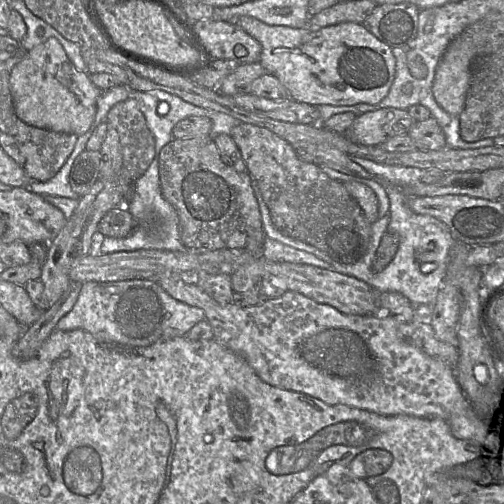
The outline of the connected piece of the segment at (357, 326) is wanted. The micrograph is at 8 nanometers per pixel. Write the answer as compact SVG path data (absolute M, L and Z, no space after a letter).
M165 275L155 282L174 298L201 308L213 329L214 339L241 356L264 382L272 386L304 393L329 405L344 404L379 415L441 418L449 424L456 438L475 442L501 441L476 414L459 387L453 369L404 341L399 329L400 321L391 314L345 314L289 290L278 297L262 299L254 306L240 307L215 301L198 285L185 282L179 275Z

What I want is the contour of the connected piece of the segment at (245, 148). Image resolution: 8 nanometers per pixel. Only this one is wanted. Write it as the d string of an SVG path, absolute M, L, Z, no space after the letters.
M241 122L230 136L258 184L274 226L283 235L316 247L329 264L355 265L364 260L371 224L342 182L329 178L319 165L301 160L286 140L264 127Z

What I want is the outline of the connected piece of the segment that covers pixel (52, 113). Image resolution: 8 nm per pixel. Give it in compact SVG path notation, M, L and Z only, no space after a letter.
M50 37L28 52L17 63L9 79L13 106L17 117L24 123L54 132L83 135L91 127L96 115L96 102L102 91L90 79L90 74L79 71L67 57L59 41Z

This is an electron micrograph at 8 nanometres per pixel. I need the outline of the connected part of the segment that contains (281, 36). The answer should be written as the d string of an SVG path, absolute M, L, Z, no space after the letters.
M242 16L231 23L238 25L261 44L258 63L266 73L275 76L297 102L314 106L350 106L359 103L378 105L387 96L393 83L396 59L392 47L379 40L360 23L342 22L320 29L291 28L268 25L250 16Z

